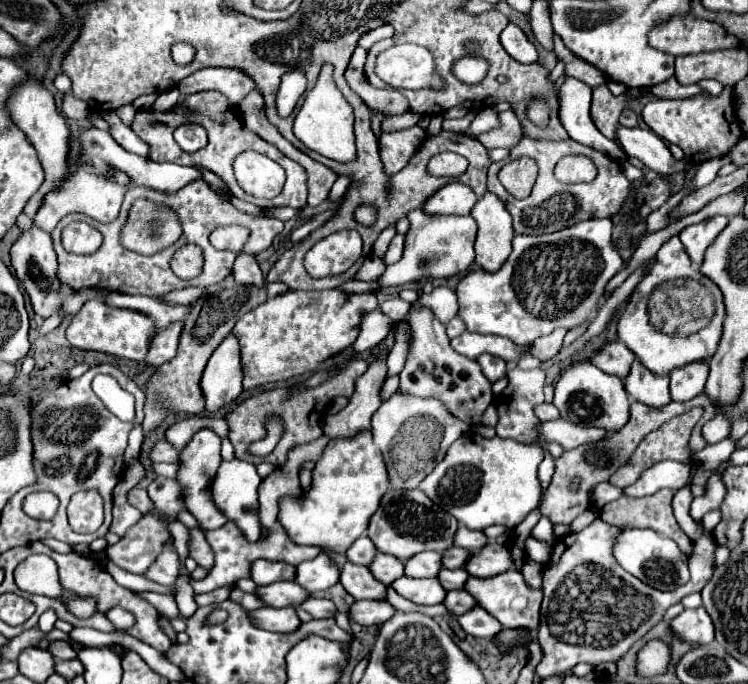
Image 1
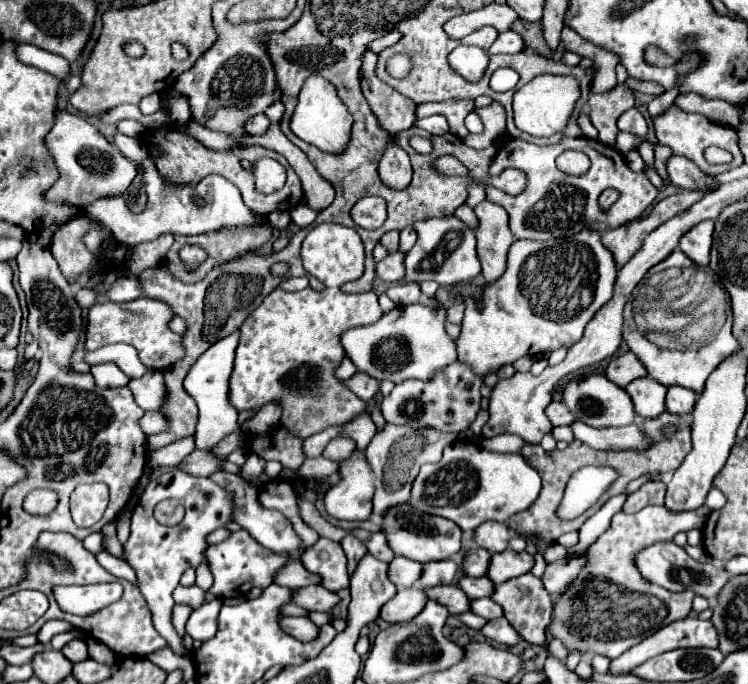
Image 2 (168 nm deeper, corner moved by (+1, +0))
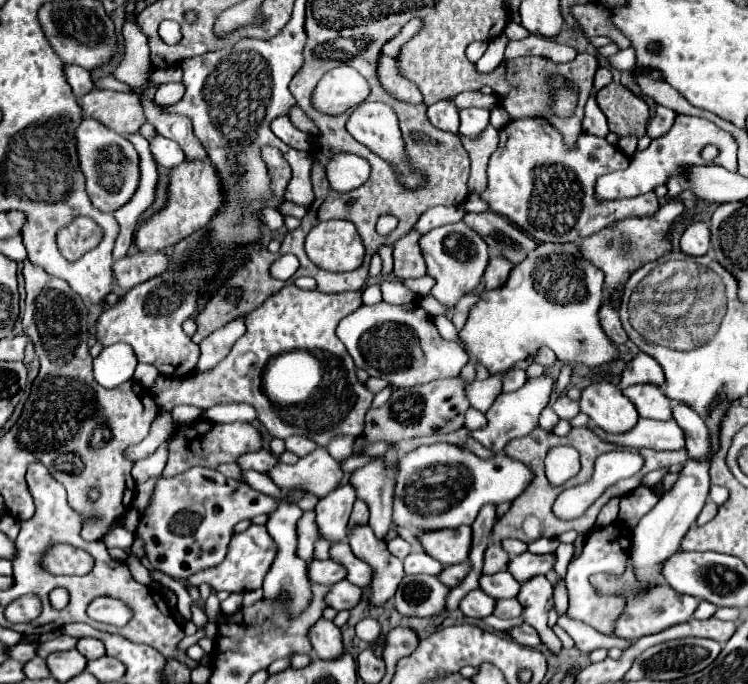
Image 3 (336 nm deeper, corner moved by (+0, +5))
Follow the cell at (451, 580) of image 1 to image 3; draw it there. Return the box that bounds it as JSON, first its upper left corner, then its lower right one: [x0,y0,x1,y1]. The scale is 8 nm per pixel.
[480,570,520,600]

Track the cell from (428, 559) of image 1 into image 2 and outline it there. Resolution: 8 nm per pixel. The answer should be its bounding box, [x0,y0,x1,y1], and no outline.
[417,559,459,589]

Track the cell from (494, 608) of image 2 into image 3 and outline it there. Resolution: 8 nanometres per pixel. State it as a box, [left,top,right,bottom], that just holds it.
[494,598,522,618]

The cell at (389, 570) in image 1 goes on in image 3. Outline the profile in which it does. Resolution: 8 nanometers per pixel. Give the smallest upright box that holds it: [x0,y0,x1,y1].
[404,552,442,576]

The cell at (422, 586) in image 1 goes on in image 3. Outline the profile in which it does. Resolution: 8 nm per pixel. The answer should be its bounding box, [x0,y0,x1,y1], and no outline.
[460,588,494,618]

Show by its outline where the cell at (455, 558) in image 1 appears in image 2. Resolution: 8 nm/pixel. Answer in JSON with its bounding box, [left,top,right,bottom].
[461,547,491,577]

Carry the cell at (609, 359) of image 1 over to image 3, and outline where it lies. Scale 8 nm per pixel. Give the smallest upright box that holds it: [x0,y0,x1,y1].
[620,352,664,388]

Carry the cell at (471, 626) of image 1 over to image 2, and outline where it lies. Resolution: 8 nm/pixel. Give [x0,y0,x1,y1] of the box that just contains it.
[479,617,521,645]

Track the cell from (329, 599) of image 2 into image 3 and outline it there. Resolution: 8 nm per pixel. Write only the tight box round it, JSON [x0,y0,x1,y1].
[326,580,362,610]

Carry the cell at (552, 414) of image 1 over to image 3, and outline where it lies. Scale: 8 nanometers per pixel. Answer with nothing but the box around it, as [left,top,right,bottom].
[552,396,580,420]

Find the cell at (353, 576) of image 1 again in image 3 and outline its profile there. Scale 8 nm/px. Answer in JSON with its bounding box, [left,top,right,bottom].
[348,498,368,528]

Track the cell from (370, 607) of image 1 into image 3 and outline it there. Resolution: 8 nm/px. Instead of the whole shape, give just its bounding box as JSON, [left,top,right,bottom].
[396,574,450,616]

